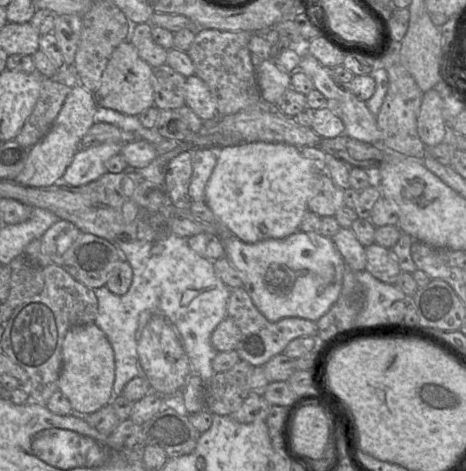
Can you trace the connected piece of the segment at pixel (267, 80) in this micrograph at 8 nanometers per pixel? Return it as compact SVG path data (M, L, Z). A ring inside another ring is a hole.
M264 60L256 69L256 79L262 98L278 105L290 88L290 76L291 73L280 70L273 60Z

